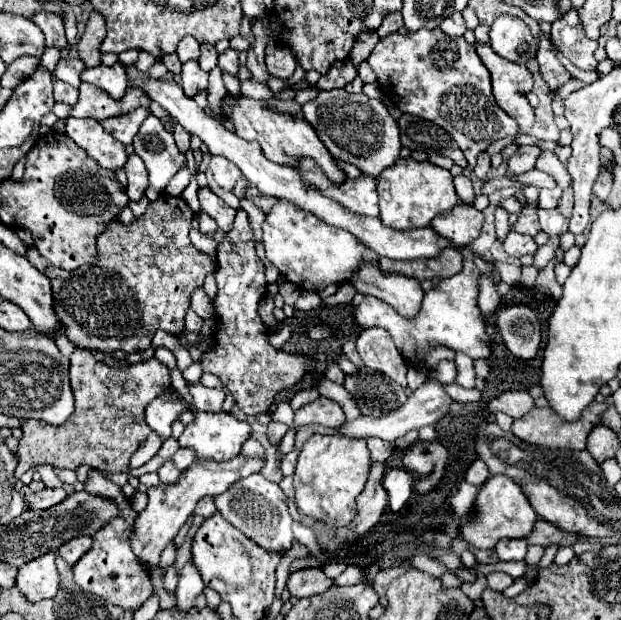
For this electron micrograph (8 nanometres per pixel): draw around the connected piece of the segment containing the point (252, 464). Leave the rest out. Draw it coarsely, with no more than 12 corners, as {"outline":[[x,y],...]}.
{"outline":[[264,461],[194,463],[148,489],[130,537],[152,573],[200,497],[224,493]]}

